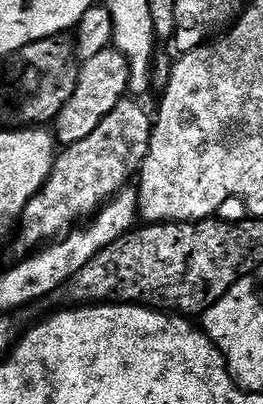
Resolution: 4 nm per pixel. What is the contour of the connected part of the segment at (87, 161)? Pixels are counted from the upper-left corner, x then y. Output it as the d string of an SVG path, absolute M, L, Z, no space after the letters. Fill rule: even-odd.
M125 99L114 107L114 111L110 111L110 115L106 115L106 119L102 119L90 136L76 145L67 146L53 163L47 183L24 208L22 229L24 225L25 243L36 247L59 238L65 230L79 222L76 221L79 217L95 214L105 202L125 188L129 184L128 172L132 168L133 172L148 154L153 124L150 113L148 117L140 103Z

